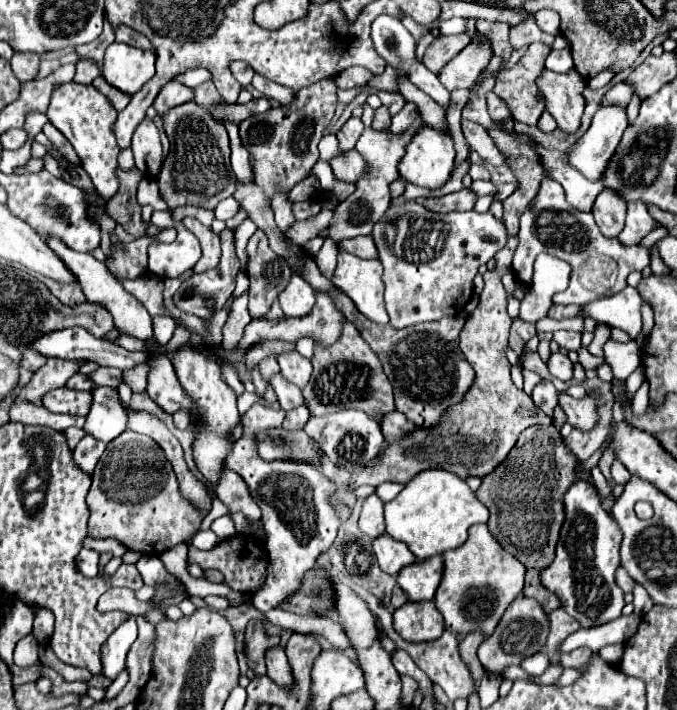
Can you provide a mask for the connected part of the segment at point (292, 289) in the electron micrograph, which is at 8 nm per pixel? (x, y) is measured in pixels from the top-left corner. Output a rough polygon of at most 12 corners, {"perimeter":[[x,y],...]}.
{"perimeter":[[293,274],[279,294],[285,316],[305,316],[315,294],[301,276]]}

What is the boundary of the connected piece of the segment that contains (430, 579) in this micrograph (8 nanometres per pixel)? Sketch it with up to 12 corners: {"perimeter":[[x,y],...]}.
{"perimeter":[[433,556],[405,566],[397,584],[411,602],[433,600],[443,560]]}

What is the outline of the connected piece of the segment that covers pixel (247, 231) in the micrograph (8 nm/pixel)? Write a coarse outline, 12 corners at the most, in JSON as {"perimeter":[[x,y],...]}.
{"perimeter":[[247,216],[235,230],[241,270],[247,270],[247,242],[257,224]]}

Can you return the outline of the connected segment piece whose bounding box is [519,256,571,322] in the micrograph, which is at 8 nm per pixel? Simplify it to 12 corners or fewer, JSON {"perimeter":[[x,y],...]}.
{"perimeter":[[537,256],[531,290],[519,318],[547,316],[553,294],[569,286],[571,266],[555,256]]}

